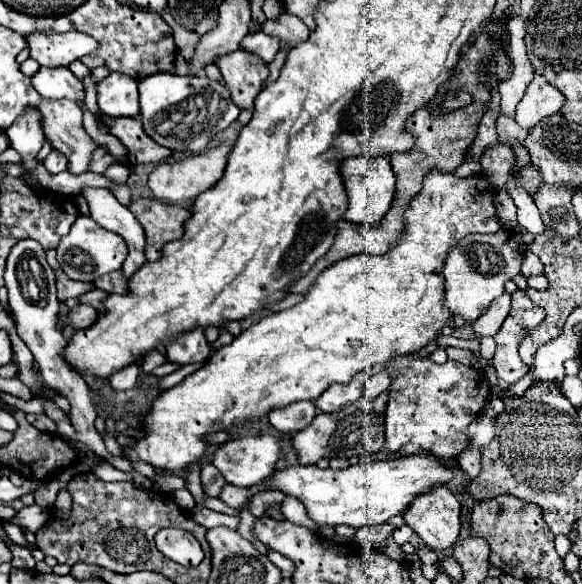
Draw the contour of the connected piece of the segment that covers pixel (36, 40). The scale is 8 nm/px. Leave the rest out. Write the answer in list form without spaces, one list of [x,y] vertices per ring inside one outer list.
[[[54,33],[54,35],[28,35],[26,39],[30,57],[36,59],[44,67],[60,67],[60,65],[70,65],[72,61],[92,53],[98,43],[96,39],[84,35],[84,33]]]

